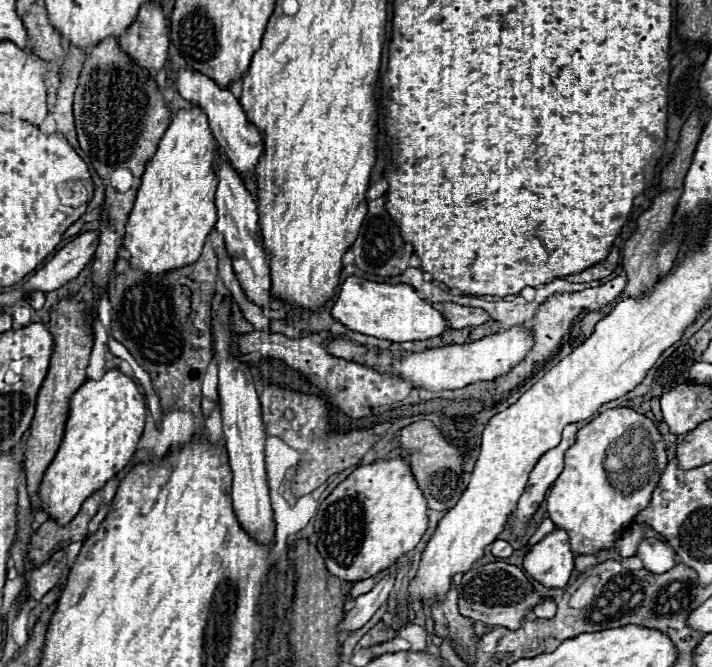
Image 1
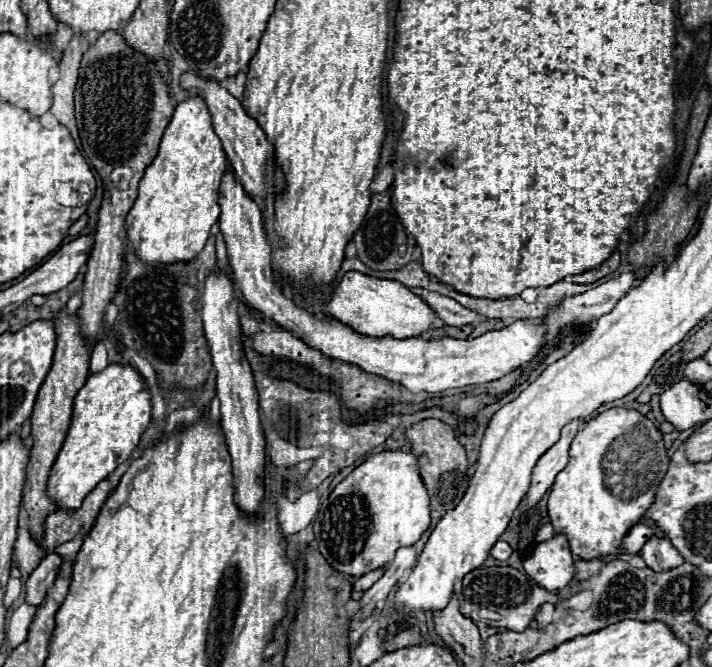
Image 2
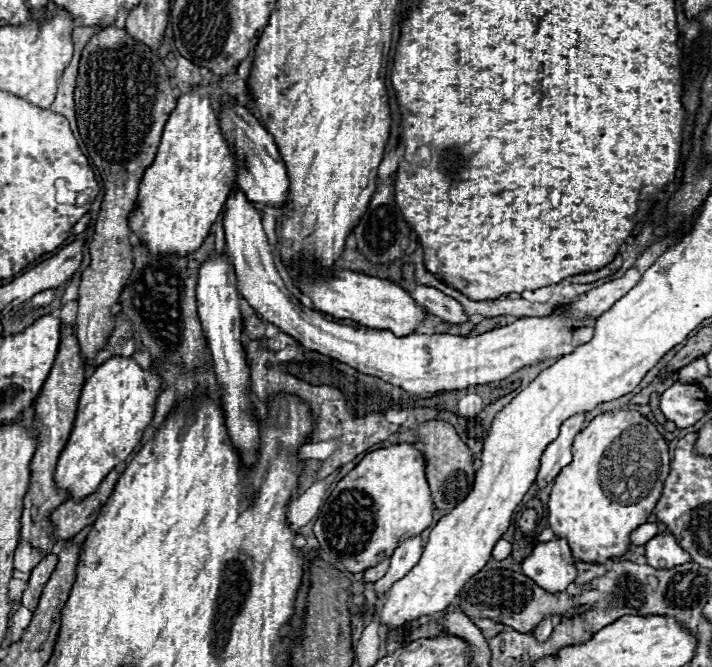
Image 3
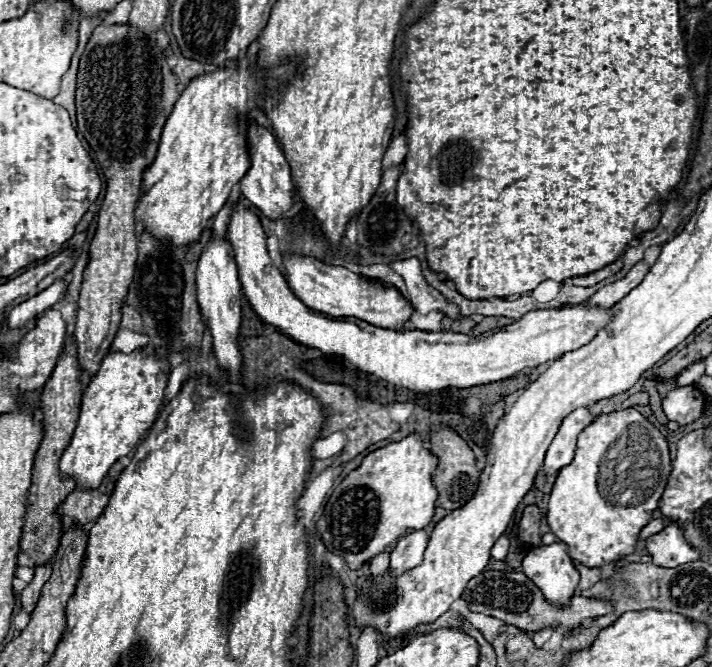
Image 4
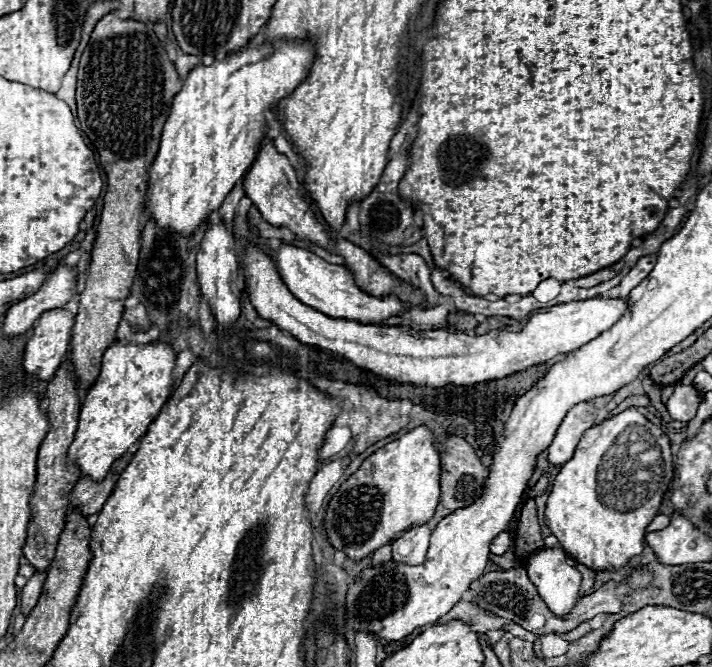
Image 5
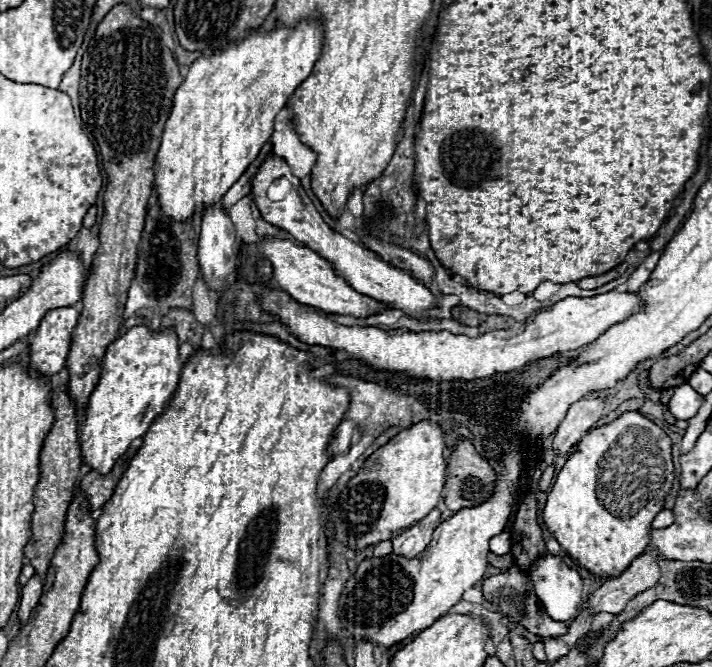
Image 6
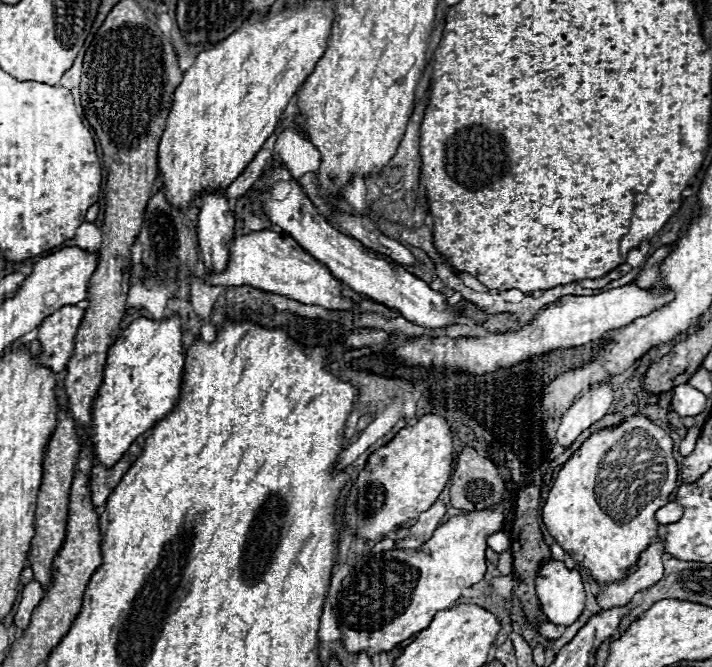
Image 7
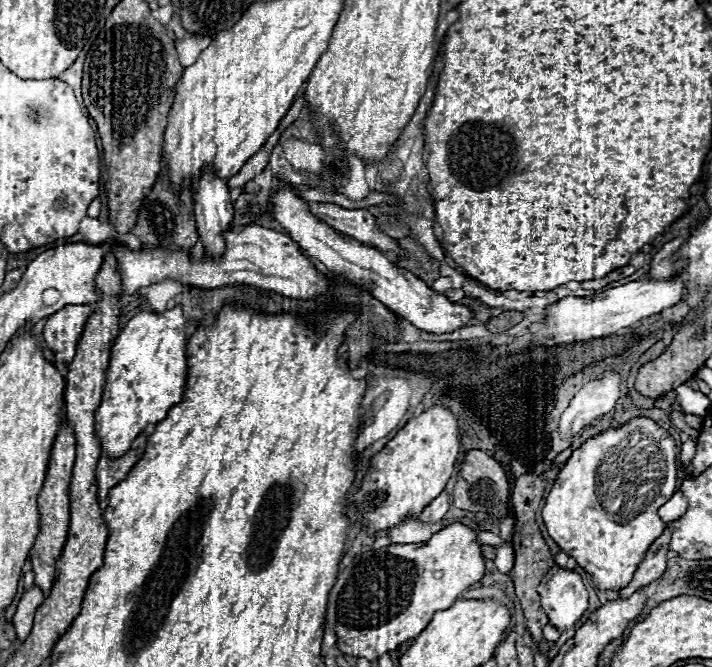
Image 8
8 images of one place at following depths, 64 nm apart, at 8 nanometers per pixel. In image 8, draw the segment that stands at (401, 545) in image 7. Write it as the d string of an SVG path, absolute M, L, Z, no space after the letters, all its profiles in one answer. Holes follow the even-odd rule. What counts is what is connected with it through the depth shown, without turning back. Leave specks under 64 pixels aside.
M442 492L438 498L434 498L434 500L424 508L424 512L420 514L420 522L424 522L424 524L434 524L436 520L442 520L442 518L444 518L444 514L448 512L448 508L450 508L450 498L448 498L446 492Z

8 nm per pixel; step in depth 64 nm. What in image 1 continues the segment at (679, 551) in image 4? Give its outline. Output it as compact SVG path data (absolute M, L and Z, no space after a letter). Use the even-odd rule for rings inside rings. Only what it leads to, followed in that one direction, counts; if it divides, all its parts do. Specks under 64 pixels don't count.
M644 538L638 546L636 556L644 562L644 568L654 574L664 574L676 564L674 550L656 538Z

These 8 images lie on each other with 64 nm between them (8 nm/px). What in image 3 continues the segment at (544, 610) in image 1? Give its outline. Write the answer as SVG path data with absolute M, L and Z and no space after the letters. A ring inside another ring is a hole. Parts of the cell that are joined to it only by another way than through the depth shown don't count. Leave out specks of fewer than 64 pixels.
M544 616L544 620L534 628L534 636L538 638L538 642L544 642L552 634L552 628L552 616Z

